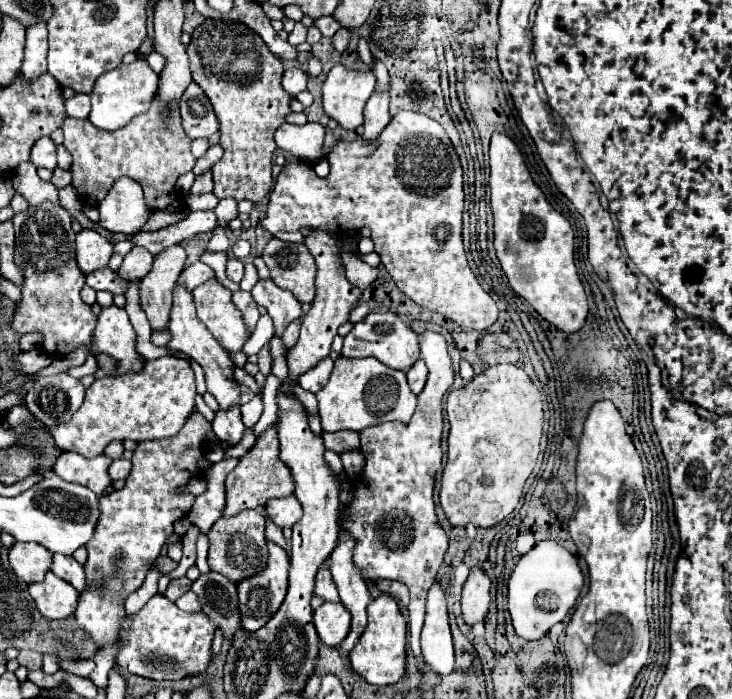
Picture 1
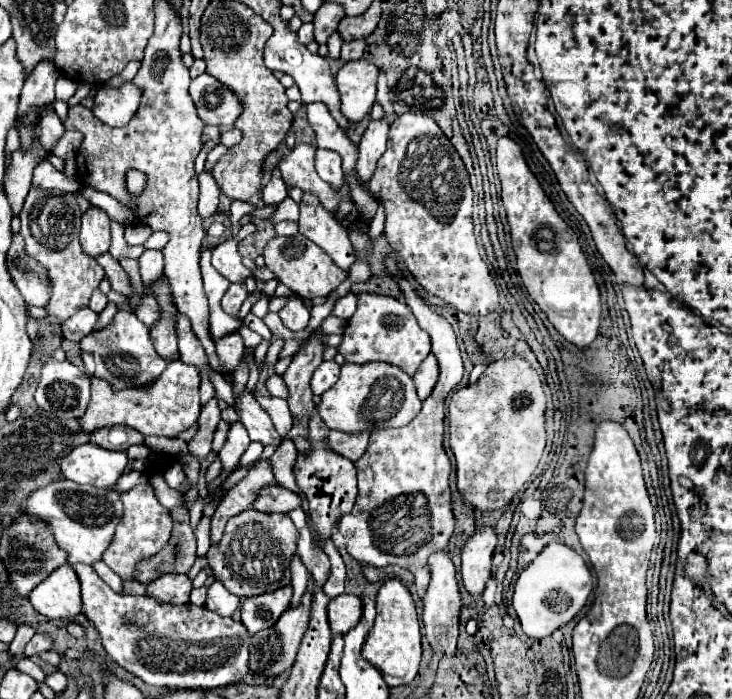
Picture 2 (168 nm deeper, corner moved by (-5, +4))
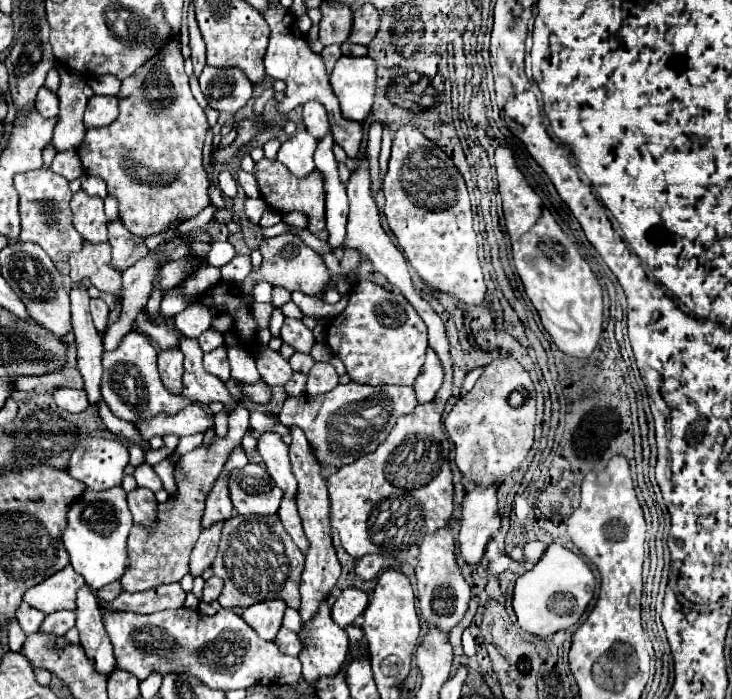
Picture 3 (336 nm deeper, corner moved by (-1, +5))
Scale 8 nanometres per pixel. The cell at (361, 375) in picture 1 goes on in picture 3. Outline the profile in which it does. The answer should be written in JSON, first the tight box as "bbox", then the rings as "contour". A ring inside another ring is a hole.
{"bbox":[280,382,416,466],"contour":[[[356,382],[338,384],[322,396],[296,396],[288,398],[280,410],[280,422],[304,430],[308,442],[316,448],[322,464],[344,466],[362,454],[374,452],[376,446],[390,434],[396,420],[416,408],[412,386],[364,386]]]}

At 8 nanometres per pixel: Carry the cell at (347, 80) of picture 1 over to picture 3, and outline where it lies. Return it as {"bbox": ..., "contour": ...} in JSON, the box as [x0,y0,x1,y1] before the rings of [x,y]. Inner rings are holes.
{"bbox":[330,56,376,122],"contour":[[[342,56],[336,62],[330,74],[330,84],[340,100],[344,118],[362,122],[368,116],[374,102],[376,90],[374,82],[376,82],[376,64],[372,62],[372,58]]]}

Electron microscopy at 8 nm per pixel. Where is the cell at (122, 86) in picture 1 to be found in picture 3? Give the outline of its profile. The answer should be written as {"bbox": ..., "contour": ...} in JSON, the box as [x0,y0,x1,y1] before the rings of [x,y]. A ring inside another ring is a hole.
{"bbox":[84,96,120,128],"contour":[[[92,96],[88,100],[88,108],[84,114],[84,126],[86,128],[108,126],[118,118],[118,112],[120,112],[120,106],[116,96]]]}

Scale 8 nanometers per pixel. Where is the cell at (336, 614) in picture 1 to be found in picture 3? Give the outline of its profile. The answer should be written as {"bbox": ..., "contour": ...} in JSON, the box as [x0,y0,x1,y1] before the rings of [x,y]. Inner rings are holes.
{"bbox":[332,588,368,628],"contour":[[[346,588],[346,590],[342,590],[342,594],[338,596],[338,600],[332,606],[332,620],[340,628],[346,628],[362,616],[366,606],[368,606],[366,592],[358,590],[358,588]]]}

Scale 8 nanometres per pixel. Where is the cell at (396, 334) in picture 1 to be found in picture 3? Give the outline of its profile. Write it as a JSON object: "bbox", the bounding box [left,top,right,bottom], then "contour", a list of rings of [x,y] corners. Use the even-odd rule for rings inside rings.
{"bbox":[326,282,428,386],"contour":[[[358,282],[352,286],[346,310],[330,320],[326,332],[332,354],[344,362],[348,376],[360,384],[410,386],[428,350],[426,324],[416,310],[398,292],[372,282]]]}

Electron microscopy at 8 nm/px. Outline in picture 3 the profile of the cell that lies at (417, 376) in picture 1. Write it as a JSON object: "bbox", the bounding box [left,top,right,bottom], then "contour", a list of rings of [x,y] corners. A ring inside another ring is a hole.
{"bbox":[414,348,444,404],"contour":[[[430,348],[426,352],[426,362],[424,362],[424,366],[422,366],[422,370],[414,382],[414,390],[416,390],[420,404],[426,404],[436,396],[436,392],[442,386],[442,378],[444,378],[442,364],[440,364],[438,356],[434,354],[434,350]]]}

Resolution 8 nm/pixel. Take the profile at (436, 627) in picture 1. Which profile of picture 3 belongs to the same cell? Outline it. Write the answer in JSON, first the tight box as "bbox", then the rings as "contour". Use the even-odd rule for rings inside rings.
{"bbox":[416,528,470,634],"contour":[[[442,528],[436,534],[426,536],[422,540],[416,578],[418,578],[418,602],[420,602],[420,612],[424,620],[432,628],[438,628],[440,632],[448,634],[462,620],[470,602],[470,586],[462,578],[460,568],[456,564],[454,538],[450,534],[450,528]]]}

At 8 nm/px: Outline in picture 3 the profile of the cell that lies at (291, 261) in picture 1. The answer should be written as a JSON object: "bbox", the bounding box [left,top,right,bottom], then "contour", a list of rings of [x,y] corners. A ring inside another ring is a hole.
{"bbox":[250,234,330,296],"contour":[[[282,234],[276,238],[264,238],[258,250],[262,252],[264,260],[262,260],[262,268],[250,274],[252,280],[266,280],[270,284],[284,286],[290,292],[301,291],[309,296],[320,294],[330,282],[330,272],[322,256],[314,252],[312,248],[308,248],[298,234]]]}

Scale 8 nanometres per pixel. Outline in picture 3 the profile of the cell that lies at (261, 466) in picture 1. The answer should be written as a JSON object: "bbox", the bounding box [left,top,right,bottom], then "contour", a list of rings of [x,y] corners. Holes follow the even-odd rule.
{"bbox":[190,522,224,576],"contour":[[[218,522],[216,526],[202,530],[202,534],[200,534],[200,538],[192,550],[192,556],[190,556],[190,574],[192,576],[200,576],[206,568],[210,568],[210,564],[216,556],[216,550],[218,550],[222,524],[224,522]]]}

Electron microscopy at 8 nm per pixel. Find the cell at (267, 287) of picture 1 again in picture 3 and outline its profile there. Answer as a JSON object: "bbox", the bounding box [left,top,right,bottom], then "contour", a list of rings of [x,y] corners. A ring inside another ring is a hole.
{"bbox":[282,318,314,352],"contour":[[[286,318],[282,324],[282,340],[288,342],[296,352],[310,352],[314,346],[312,332],[298,318]]]}

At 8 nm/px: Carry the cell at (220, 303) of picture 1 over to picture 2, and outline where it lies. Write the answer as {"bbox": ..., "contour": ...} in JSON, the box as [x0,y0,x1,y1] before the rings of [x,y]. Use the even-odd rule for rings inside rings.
{"bbox":[216,333,244,377],"contour":[[[232,333],[232,335],[218,339],[216,341],[216,355],[220,359],[220,367],[216,371],[224,377],[232,375],[236,371],[236,367],[240,365],[242,353],[244,353],[244,341],[242,341],[240,333]]]}

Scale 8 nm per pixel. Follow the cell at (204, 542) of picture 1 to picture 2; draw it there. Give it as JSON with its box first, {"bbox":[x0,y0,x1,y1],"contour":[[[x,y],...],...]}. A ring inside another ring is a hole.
{"bbox":[206,583,240,615],"contour":[[[212,583],[206,599],[206,607],[218,615],[232,615],[240,605],[240,599],[236,599],[232,593],[228,593],[220,583]]]}

